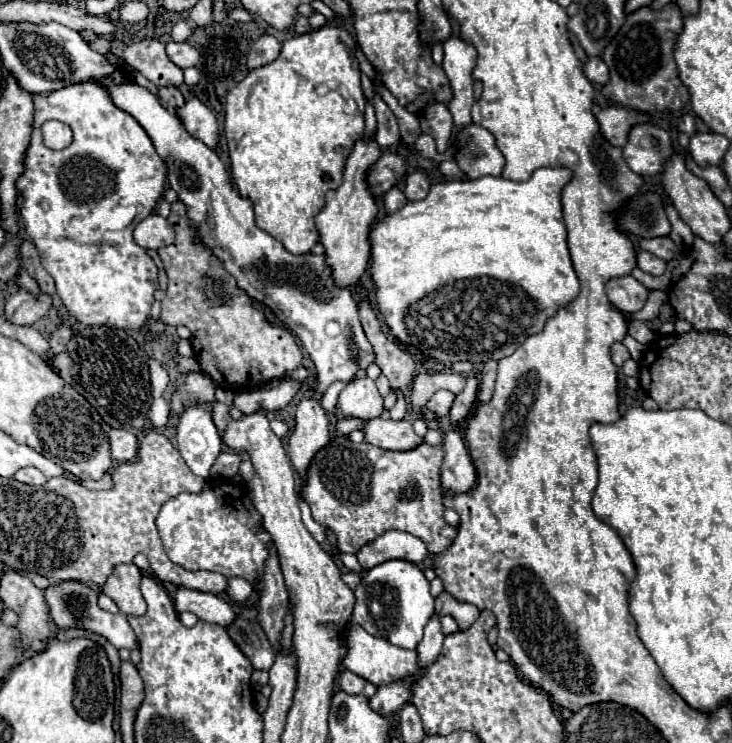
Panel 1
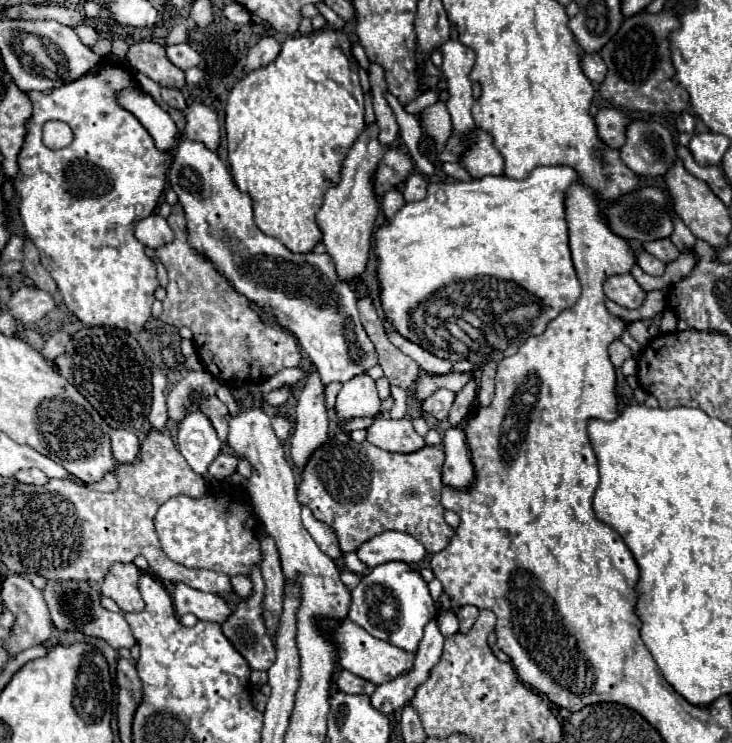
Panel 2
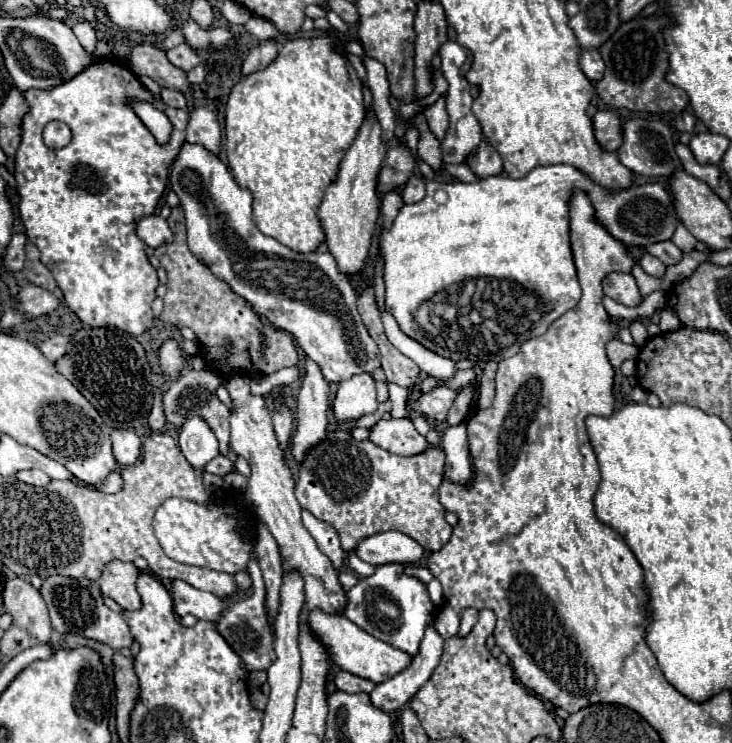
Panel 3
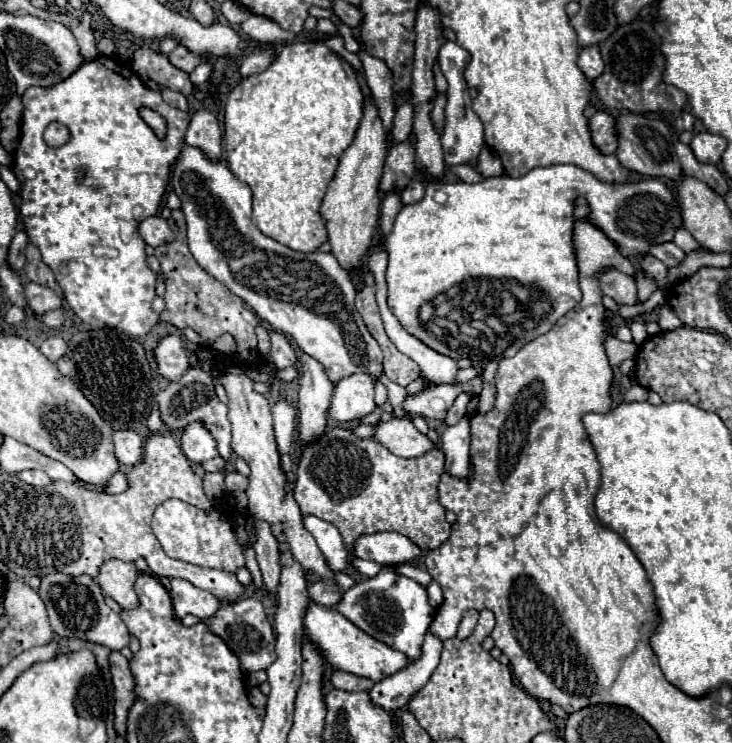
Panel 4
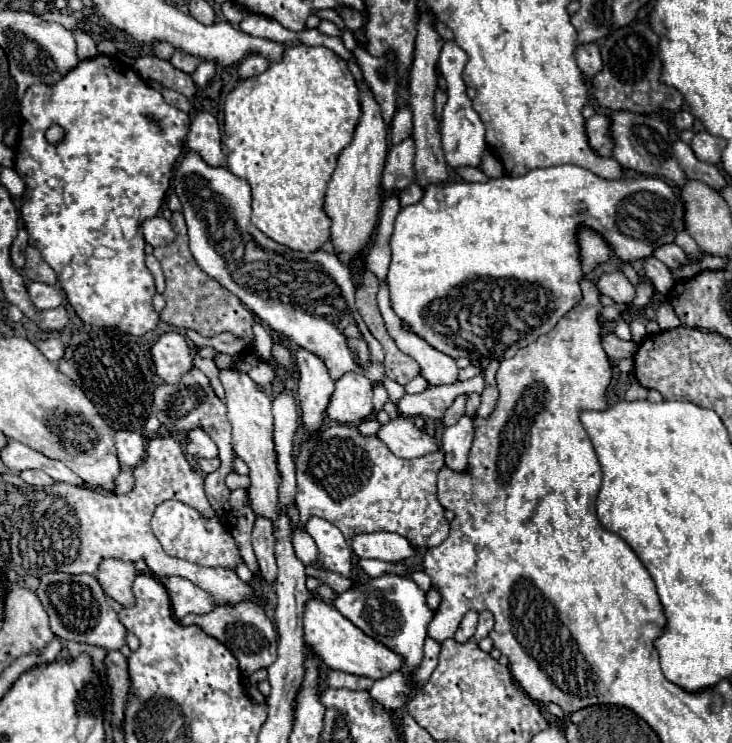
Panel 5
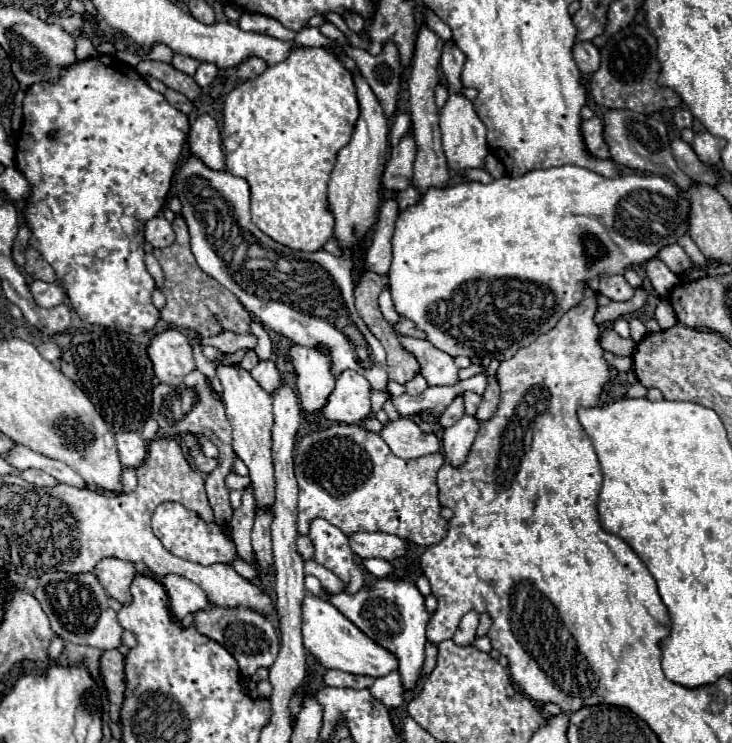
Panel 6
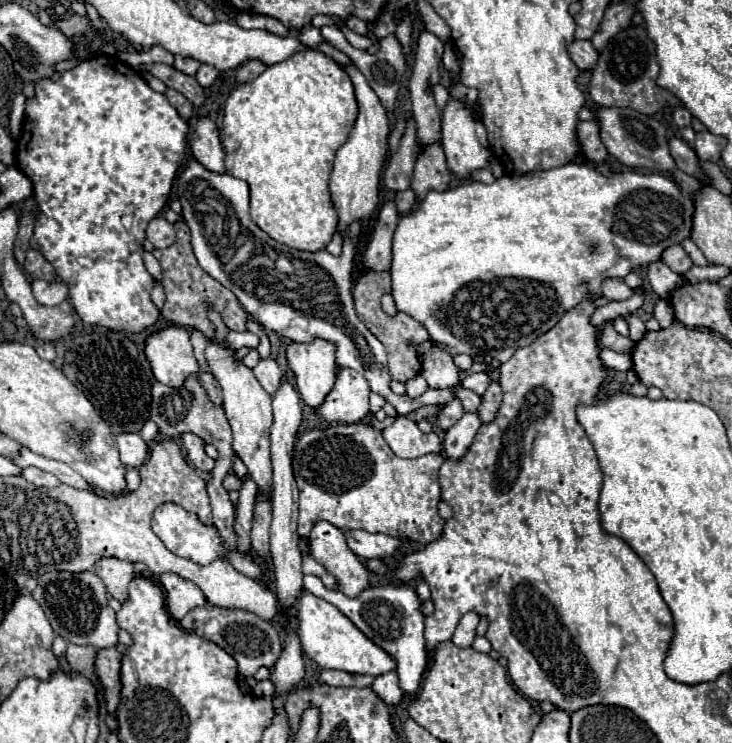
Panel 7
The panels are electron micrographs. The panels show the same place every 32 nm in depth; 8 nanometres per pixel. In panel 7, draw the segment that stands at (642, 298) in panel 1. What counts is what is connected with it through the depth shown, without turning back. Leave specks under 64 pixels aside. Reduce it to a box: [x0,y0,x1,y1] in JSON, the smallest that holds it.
[602,278,634,300]

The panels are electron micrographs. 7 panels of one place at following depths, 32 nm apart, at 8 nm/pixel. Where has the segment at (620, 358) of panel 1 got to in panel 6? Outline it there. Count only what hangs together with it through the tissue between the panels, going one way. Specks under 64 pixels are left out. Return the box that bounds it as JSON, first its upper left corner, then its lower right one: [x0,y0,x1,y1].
[600,330,636,356]

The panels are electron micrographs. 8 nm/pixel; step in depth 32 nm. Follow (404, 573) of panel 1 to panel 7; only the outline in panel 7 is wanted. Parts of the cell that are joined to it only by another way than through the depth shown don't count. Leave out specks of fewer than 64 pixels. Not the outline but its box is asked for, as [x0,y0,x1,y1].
[304,576,426,694]

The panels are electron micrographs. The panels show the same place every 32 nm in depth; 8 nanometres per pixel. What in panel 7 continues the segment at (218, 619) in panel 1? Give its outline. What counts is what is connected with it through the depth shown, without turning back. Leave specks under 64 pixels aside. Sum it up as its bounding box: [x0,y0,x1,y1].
[160,574,206,620]

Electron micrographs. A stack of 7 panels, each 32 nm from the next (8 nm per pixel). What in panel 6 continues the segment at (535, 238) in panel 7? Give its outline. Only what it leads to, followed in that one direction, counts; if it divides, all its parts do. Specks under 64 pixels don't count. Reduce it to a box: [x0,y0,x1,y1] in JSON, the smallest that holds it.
[388,166,688,368]

